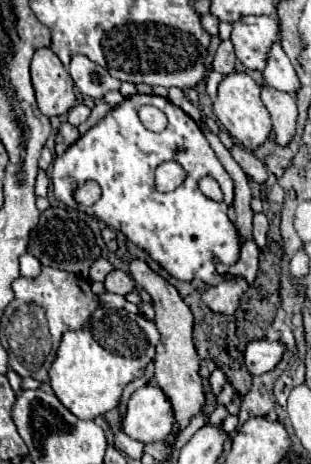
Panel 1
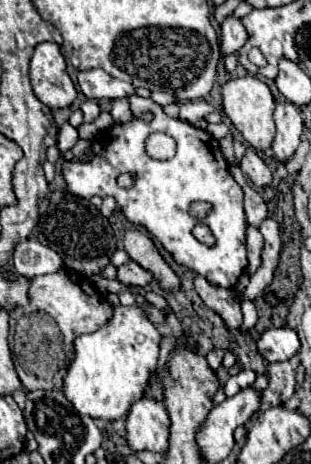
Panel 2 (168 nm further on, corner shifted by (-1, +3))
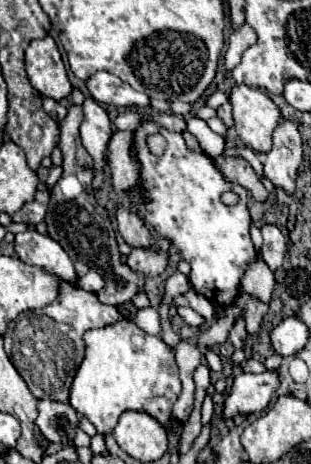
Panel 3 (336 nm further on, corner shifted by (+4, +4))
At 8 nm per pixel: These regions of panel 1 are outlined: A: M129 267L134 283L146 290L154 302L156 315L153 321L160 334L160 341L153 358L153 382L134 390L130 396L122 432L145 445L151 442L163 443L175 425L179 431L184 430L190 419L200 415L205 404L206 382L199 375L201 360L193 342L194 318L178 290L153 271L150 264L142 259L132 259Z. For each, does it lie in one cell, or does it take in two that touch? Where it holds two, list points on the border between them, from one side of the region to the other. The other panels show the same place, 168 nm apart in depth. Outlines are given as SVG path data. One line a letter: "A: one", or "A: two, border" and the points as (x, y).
A: two, border (153, 382), (163, 391), (171, 403), (175, 424)

